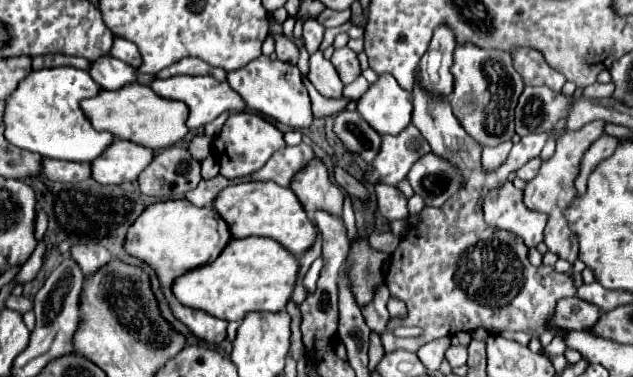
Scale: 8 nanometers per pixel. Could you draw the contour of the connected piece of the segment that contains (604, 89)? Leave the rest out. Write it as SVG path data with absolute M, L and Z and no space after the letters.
M596 83L584 91L584 97L610 97L614 93L614 83Z

